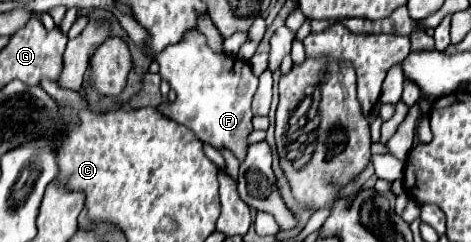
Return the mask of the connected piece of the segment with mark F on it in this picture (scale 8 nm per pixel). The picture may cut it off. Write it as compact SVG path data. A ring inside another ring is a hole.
M191 29L181 41L167 45L163 51L155 53L153 59L159 63L159 75L177 91L177 99L161 107L163 115L189 127L201 141L215 145L217 149L229 147L239 159L247 151L247 135L251 127L251 99L257 89L257 77L251 73L243 59L233 55L219 55L211 51L205 37Z

